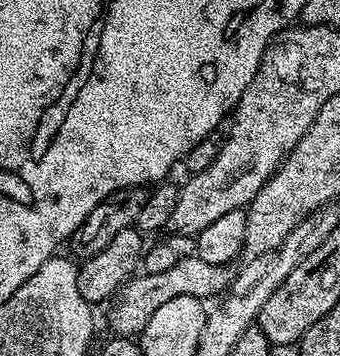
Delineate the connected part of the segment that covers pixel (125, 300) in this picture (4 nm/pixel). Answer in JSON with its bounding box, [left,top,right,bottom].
[110,255,233,337]

